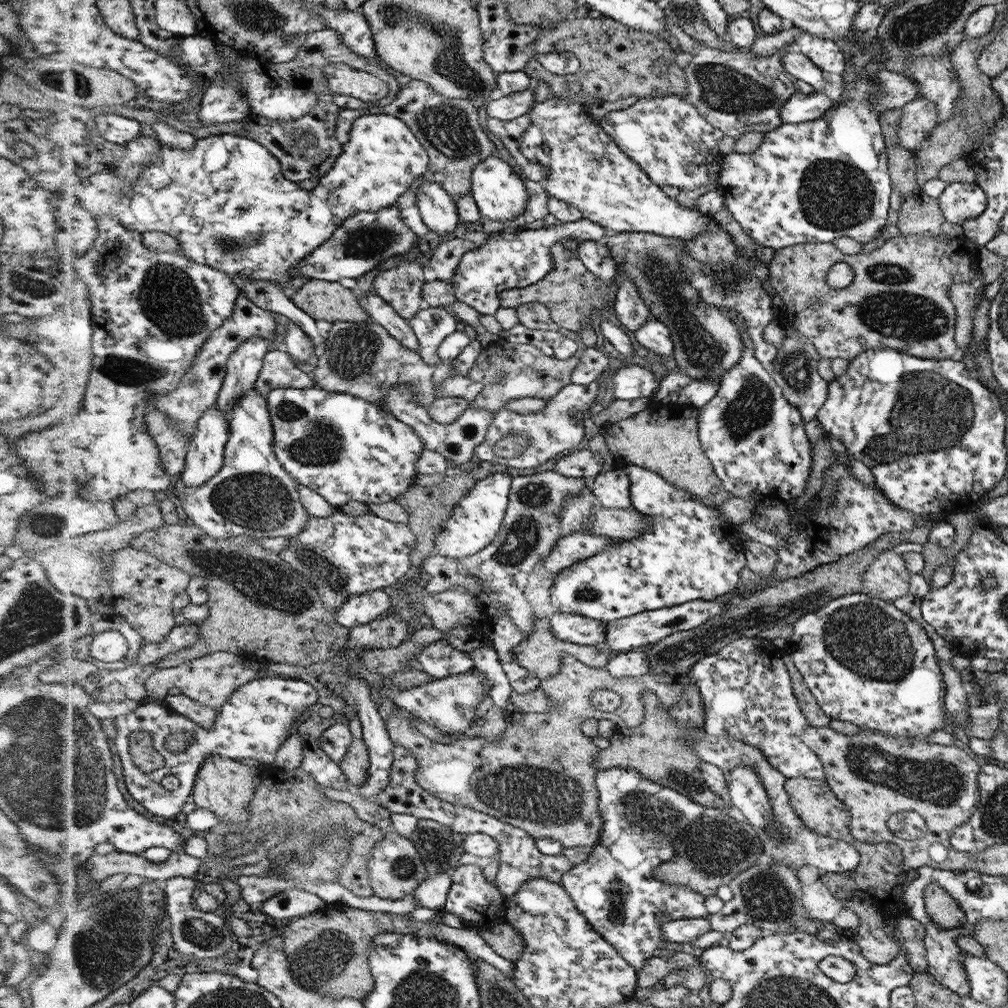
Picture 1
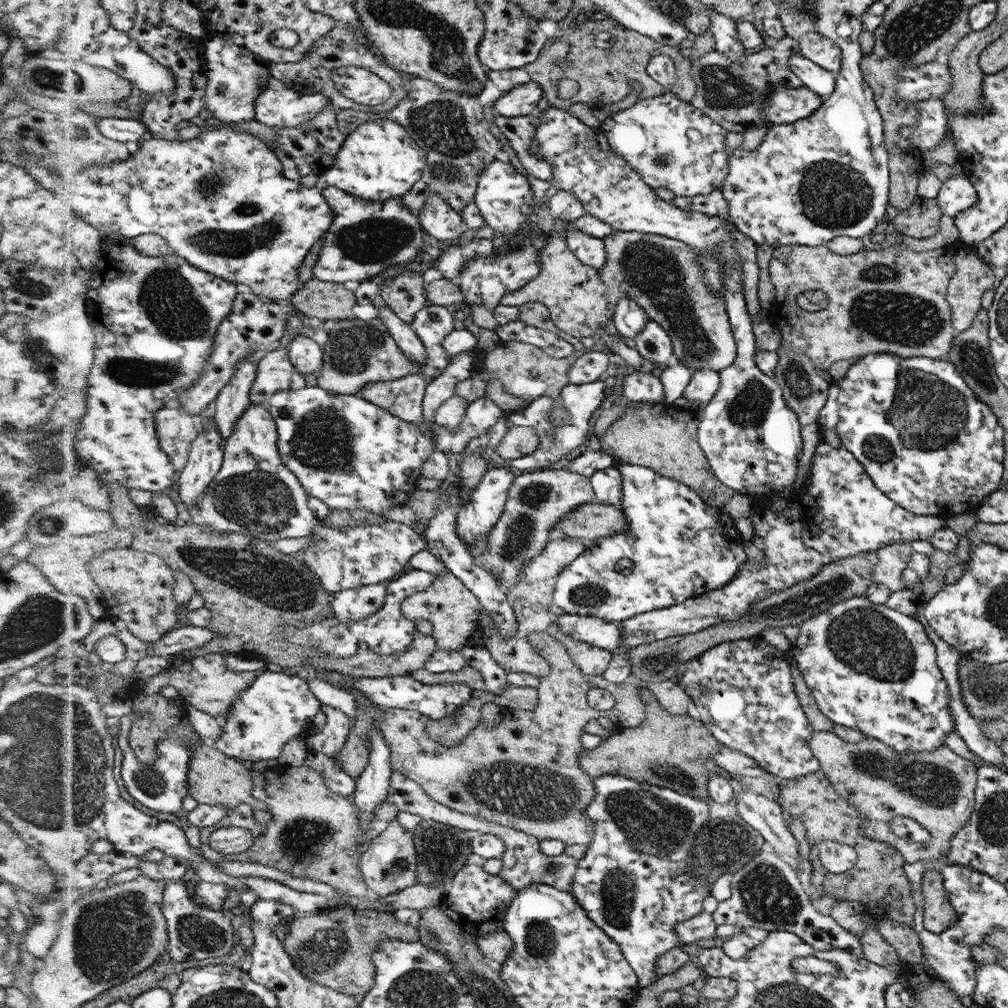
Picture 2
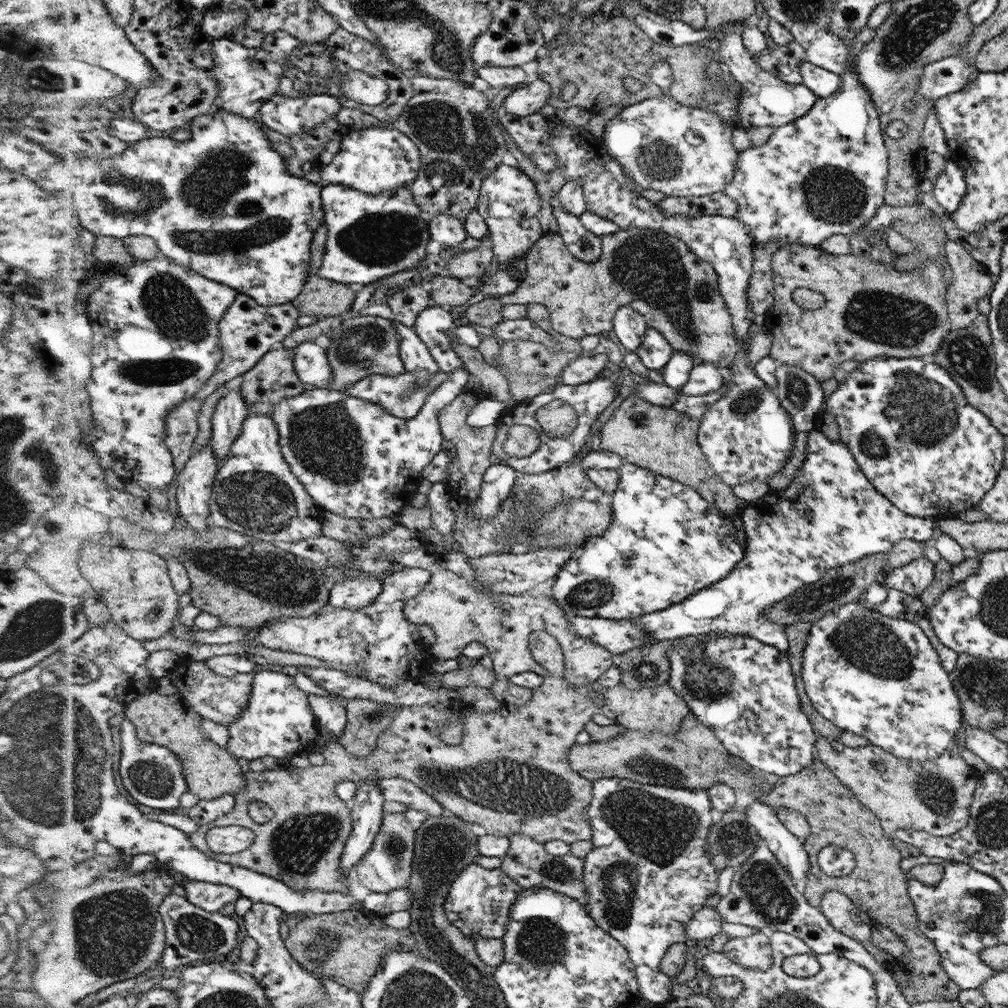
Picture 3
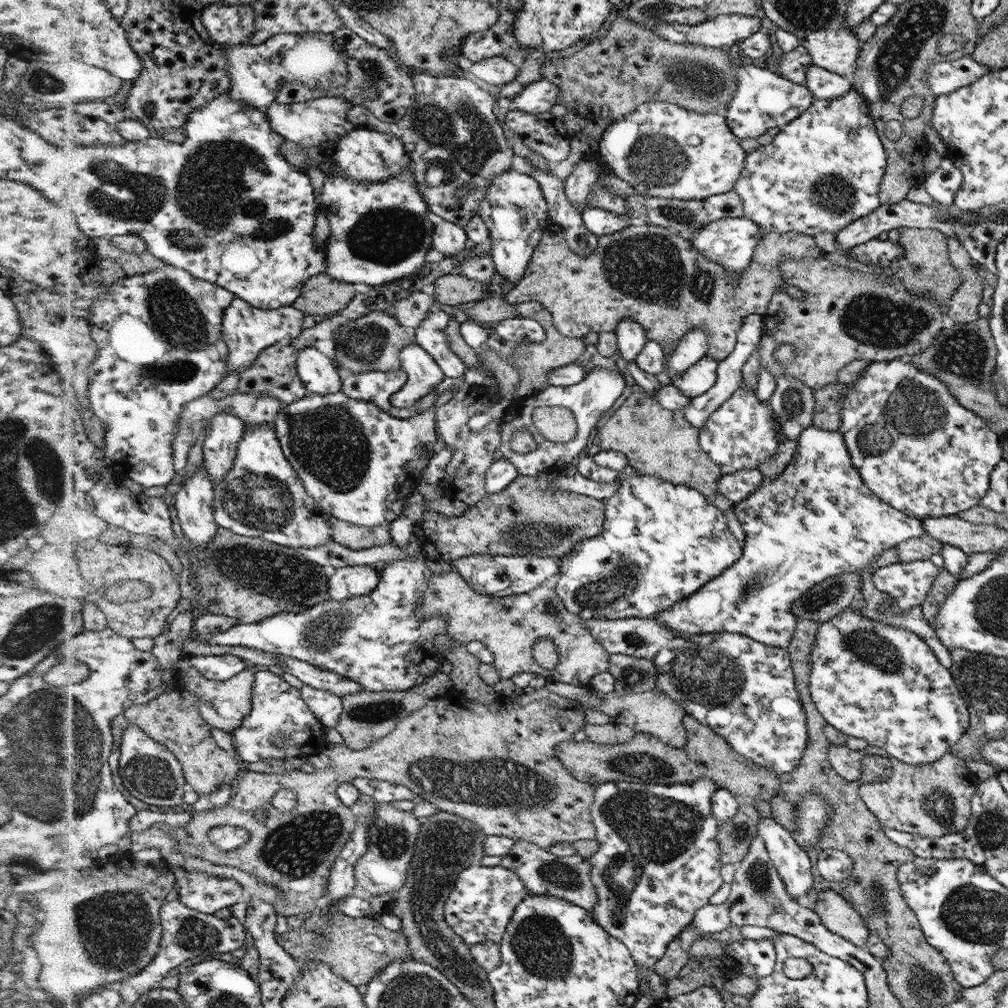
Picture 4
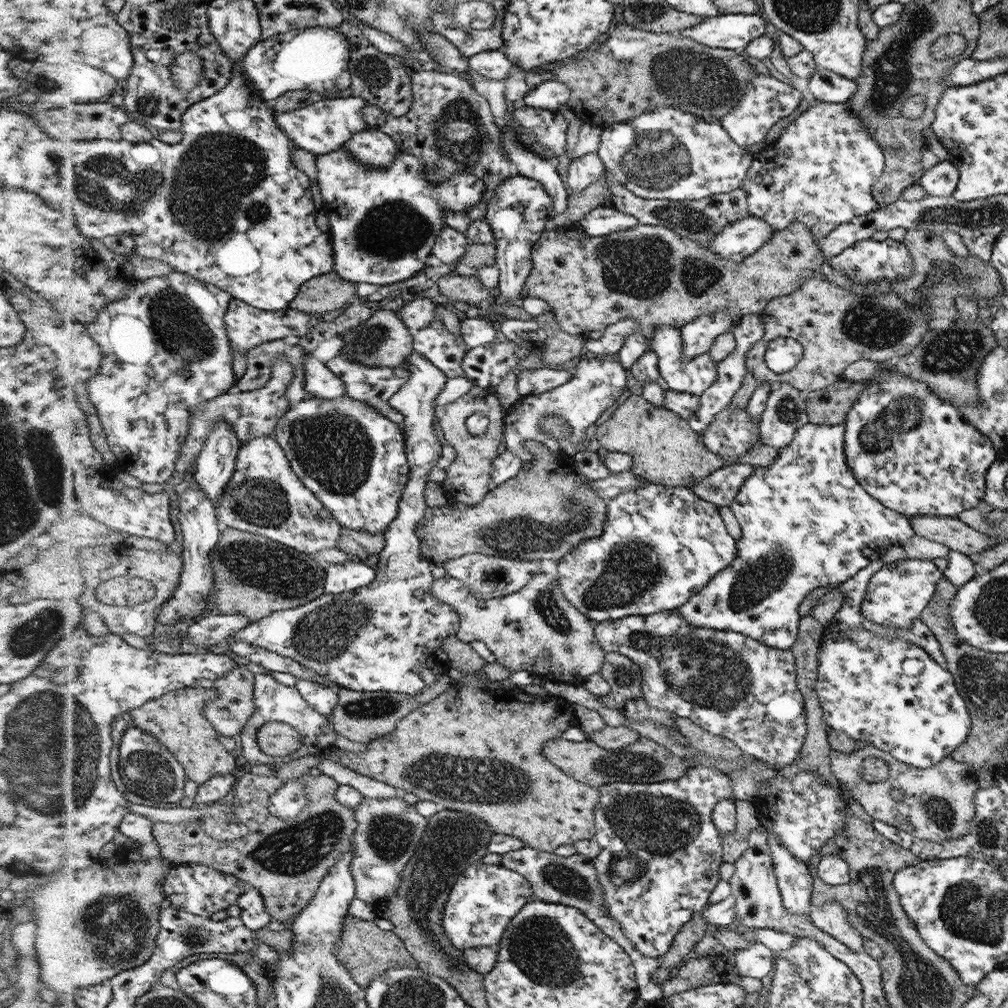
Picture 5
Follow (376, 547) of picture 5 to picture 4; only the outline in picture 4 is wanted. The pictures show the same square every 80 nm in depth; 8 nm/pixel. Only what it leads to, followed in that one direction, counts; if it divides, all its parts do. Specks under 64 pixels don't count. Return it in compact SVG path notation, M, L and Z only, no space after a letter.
M333 518L334 540L352 550L384 546L386 543L392 543L389 524L390 522L385 522L375 527L356 526L345 520Z

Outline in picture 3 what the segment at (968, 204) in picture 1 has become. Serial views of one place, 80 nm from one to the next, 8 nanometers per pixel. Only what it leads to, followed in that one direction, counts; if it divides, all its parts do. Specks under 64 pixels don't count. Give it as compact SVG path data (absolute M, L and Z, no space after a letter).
M946 161L944 172L934 181L932 195L948 215L952 215L960 204L964 202L964 196L968 194L966 173L953 161Z

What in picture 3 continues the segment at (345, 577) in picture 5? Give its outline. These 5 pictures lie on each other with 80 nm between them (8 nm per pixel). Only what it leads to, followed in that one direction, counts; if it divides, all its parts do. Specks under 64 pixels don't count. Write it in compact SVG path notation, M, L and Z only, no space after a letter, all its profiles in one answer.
M354 573L343 581L336 581L330 588L329 604L336 609L362 610L371 603L382 590L376 577L367 577L362 573Z

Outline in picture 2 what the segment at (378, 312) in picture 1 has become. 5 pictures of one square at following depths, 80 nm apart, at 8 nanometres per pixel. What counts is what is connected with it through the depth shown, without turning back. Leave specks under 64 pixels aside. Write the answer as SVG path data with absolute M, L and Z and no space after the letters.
M388 306L382 307L377 317L385 322L398 348L403 350L412 362L419 362L419 364L427 366L426 347L409 323L398 318Z

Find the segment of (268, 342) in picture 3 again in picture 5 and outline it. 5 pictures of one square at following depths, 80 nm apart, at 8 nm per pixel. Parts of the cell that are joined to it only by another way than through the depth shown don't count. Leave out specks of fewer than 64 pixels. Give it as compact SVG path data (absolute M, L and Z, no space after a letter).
M238 299L231 302L225 320L231 340L236 343L234 346L237 346L241 352L245 352L246 356L253 348L256 348L259 344L264 344L264 341L296 340L297 338L304 338L314 329L310 326L312 324L310 313L296 310L291 306L277 311L265 311Z

